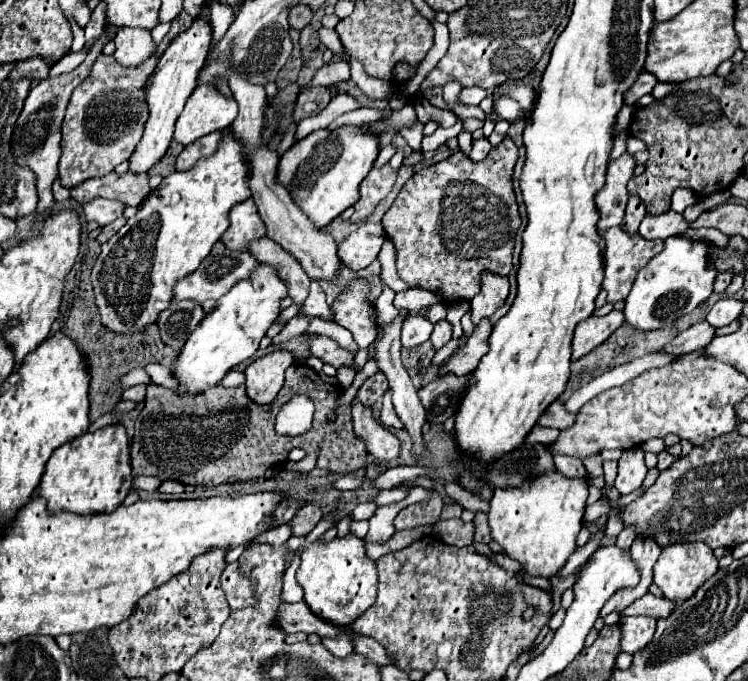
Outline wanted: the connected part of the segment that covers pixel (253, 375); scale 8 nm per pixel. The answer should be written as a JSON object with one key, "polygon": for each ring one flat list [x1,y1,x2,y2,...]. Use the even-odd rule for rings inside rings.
{"polygon":[[275,350,251,362,245,368,247,396,259,404,269,404,275,400,283,386,283,374,293,362,295,358,289,350]]}

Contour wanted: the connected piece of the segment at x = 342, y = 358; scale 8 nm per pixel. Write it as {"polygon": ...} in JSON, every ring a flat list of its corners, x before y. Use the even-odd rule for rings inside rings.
{"polygon":[[305,334,305,338,309,340,311,354,321,358,323,362,329,362,335,368,353,366,353,356,349,352,343,352,343,348,339,348,339,344,335,344,335,340,331,340,327,336,319,336,319,334]]}

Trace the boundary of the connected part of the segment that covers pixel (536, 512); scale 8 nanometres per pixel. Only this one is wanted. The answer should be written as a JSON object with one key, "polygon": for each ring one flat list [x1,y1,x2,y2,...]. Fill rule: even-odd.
{"polygon":[[543,476,527,488,495,488,489,508,491,538,503,548,503,554,521,564,521,572,529,576,555,576,575,552,577,534,585,514,587,482,565,480,565,476]]}

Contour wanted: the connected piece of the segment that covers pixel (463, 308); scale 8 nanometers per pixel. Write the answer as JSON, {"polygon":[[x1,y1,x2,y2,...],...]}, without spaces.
{"polygon":[[459,301,457,303,451,303,447,305,447,317,453,328,453,339,458,339,463,335,463,329,461,325,461,318,470,310,469,301]]}

